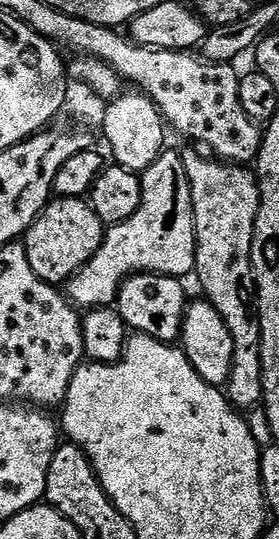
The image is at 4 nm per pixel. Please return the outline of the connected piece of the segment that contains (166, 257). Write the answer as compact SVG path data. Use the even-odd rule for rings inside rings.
M162 151L157 161L141 177L141 201L139 210L123 222L106 227L105 237L95 250L95 254L67 281L67 299L70 304L81 310L91 308L108 308L116 305L117 295L124 280L142 272L152 272L155 276L176 276L185 278L197 267L197 231L193 225L193 199L191 186L187 182L187 170L183 166L183 155L180 151Z

